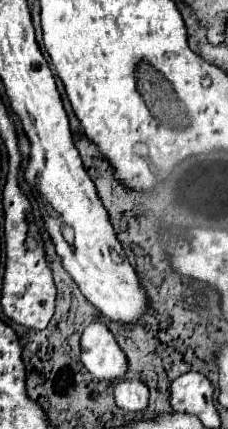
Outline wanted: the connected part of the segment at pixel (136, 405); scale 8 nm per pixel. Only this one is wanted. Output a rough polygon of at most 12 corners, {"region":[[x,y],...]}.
{"region":[[120,379],[114,401],[124,411],[148,407],[148,387],[140,379]]}

